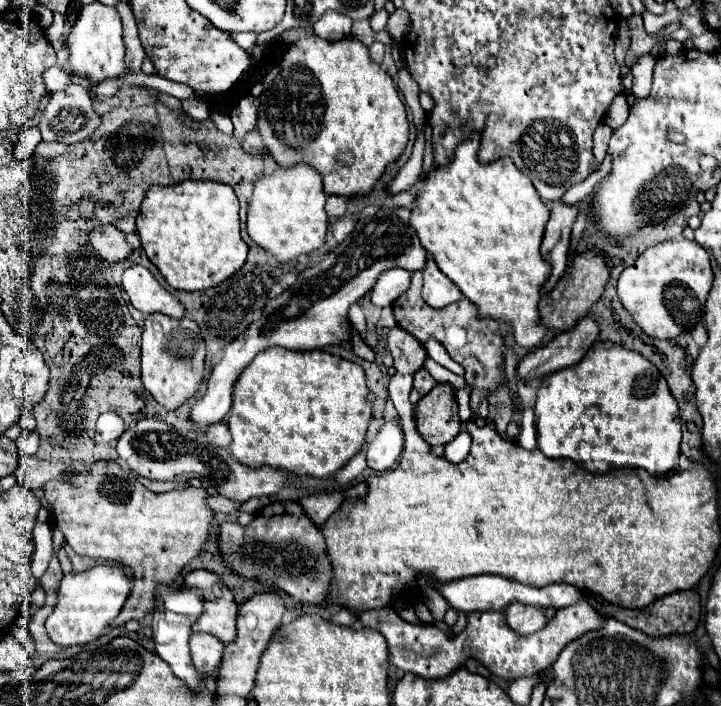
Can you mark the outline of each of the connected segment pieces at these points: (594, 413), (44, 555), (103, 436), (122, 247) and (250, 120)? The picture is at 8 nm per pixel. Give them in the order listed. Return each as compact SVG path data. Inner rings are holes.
M609 340L595 342L579 364L553 372L543 380L537 392L535 426L537 444L545 456L571 458L577 466L595 474L606 474L613 468L645 468L653 476L667 476L675 472L679 464L679 406L665 378L657 366L639 352Z
M35 520L33 524L33 556L31 556L31 566L33 566L33 576L39 580L45 570L49 560L53 558L53 530L49 528L48 522Z
M107 412L101 414L97 420L97 434L95 434L95 442L97 444L105 444L111 440L117 440L125 430L123 430L123 418L117 416L115 412Z
M99 224L89 232L89 244L107 260L119 262L131 254L131 248L125 242L125 234L113 224Z
M243 96L229 116L235 124L235 136L243 138L257 122L257 108L253 104L253 96Z

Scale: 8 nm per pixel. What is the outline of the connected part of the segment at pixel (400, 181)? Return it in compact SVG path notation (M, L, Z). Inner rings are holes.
M423 134L417 136L415 144L413 144L413 152L409 156L409 160L405 162L405 166L399 170L399 174L393 178L389 192L391 194L399 194L401 190L407 190L415 184L415 180L421 174L421 162L423 162L423 146L425 146L425 138Z

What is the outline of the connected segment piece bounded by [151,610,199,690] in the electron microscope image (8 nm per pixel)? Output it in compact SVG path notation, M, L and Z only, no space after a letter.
M155 610L155 620L151 628L153 628L155 652L173 668L175 676L185 680L187 686L195 690L199 686L199 674L195 672L191 656L189 656L191 628L167 624L159 616L159 610Z

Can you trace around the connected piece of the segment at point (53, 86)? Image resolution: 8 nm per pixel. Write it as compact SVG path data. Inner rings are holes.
M53 66L49 70L43 72L43 80L45 80L45 86L49 92L55 92L55 90L61 90L65 88L69 82L71 82L71 74L65 72L63 68L59 66Z

